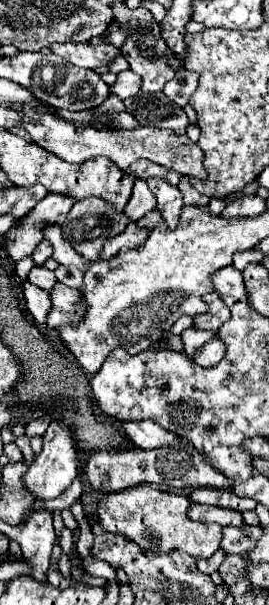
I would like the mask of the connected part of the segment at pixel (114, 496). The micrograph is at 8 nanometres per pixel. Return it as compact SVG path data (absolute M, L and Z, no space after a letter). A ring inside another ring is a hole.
M136 485L122 491L106 491L98 499L98 519L104 529L114 535L126 535L142 549L180 549L196 559L208 559L220 549L222 527L216 523L198 523L188 519L190 499L184 495L166 493L152 485Z

